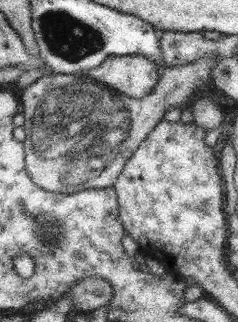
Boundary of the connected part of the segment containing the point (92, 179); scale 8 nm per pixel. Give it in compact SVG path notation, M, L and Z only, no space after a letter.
M218 56L217 58L198 59L198 61L183 64L180 67L166 66L161 71L158 82L154 84L154 91L150 95L139 98L138 101L133 100L133 98L130 97L127 98L124 94L117 92L115 89L110 89L107 84L90 78L90 76L86 76L86 74L83 73L74 75L52 73L38 78L25 90L19 92L21 104L20 112L25 116L25 123L23 126L25 130L25 140L23 141L25 150L25 169L28 175L30 175L32 182L34 182L36 186L48 192L58 191L59 193L67 195L70 193L82 192L82 190L88 188L108 188L114 186L114 183L118 180L118 176L120 176L126 161L132 156L132 154L134 154L134 152L136 152L136 150L138 150L139 144L142 144L142 141L146 140L146 137L150 134L150 131L154 126L156 126L160 120L164 119L164 114L174 108L183 110L188 103L196 100L196 96L198 97L200 90L202 90L204 86L208 86L208 82L211 81L210 70L214 67L214 59L218 59Z

